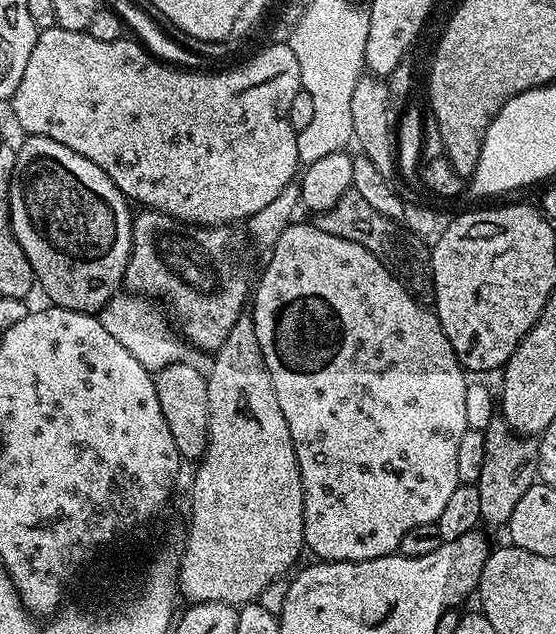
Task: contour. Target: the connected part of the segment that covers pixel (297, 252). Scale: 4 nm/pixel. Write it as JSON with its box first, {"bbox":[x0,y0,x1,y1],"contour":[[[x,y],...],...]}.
{"bbox":[250,223,470,561],"contour":[[[293,223],[286,227],[286,231],[282,231],[278,243],[271,246],[270,253],[272,253],[272,258],[269,259],[268,266],[265,267],[264,274],[260,277],[260,282],[257,285],[255,282],[254,296],[250,301],[250,312],[254,331],[258,335],[258,347],[262,347],[264,366],[270,375],[274,395],[278,395],[278,407],[282,407],[286,427],[290,427],[290,439],[294,439],[294,455],[298,459],[298,471],[302,475],[302,491],[304,492],[304,544],[307,552],[309,554],[312,552],[316,556],[313,558],[320,561],[369,561],[379,557],[391,557],[399,550],[402,535],[406,535],[406,531],[410,531],[413,527],[436,523],[438,515],[442,515],[446,502],[450,500],[450,495],[454,495],[456,486],[461,484],[458,479],[458,442],[462,440],[462,435],[469,428],[466,423],[466,387],[470,381],[466,376],[466,370],[454,355],[454,347],[450,347],[450,339],[446,339],[446,331],[442,331],[442,323],[437,319],[435,312],[427,304],[421,303],[413,297],[408,288],[375,255],[366,251],[366,247],[362,247],[358,243],[350,243],[350,239],[342,239],[338,235],[326,235],[326,231],[322,231],[314,223],[308,223],[308,225]]]}

